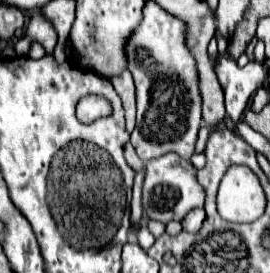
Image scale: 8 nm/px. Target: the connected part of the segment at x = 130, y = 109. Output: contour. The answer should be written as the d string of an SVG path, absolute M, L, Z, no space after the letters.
M123 70L119 76L107 76L107 80L113 84L117 94L121 96L123 108L125 108L125 120L127 120L127 130L131 132L135 126L135 88L133 88L133 78L127 70Z

